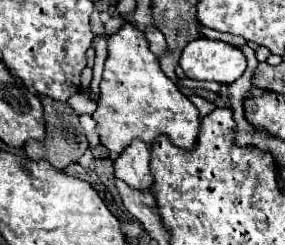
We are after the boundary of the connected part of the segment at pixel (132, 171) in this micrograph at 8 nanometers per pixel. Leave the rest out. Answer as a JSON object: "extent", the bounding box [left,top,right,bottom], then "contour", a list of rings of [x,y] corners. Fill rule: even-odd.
{"extent":[115,140,151,188],"contour":[[[133,140],[115,158],[115,176],[133,188],[151,188],[149,172],[149,146],[143,140]]]}

